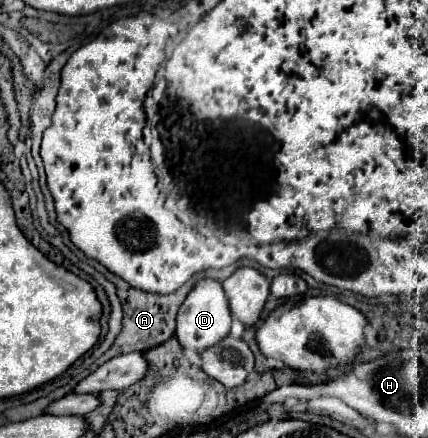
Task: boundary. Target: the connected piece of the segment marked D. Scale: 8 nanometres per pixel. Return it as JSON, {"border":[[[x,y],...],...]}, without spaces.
{"border":[[[214,278],[198,280],[178,310],[178,328],[176,328],[178,340],[182,342],[182,346],[192,346],[194,352],[202,352],[204,348],[218,344],[228,332],[230,332],[230,308],[222,284]]]}

